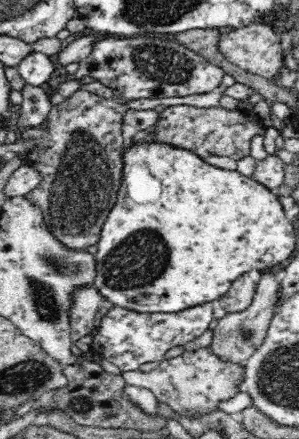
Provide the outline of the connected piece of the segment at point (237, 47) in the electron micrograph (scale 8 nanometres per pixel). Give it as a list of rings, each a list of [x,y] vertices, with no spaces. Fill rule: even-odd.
[[[253,23],[221,35],[218,47],[229,62],[267,79],[280,72],[283,63],[279,34],[265,23]]]

